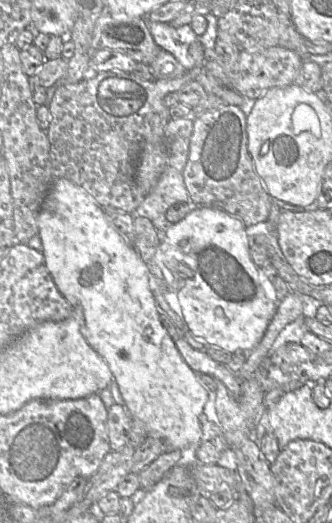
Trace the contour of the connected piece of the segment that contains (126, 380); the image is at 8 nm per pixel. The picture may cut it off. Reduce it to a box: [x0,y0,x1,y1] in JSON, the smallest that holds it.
[37,178,209,453]

